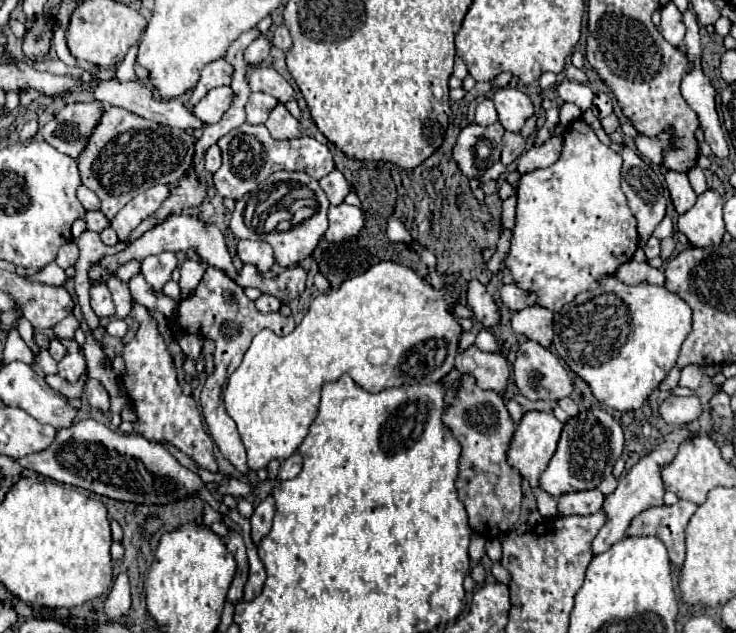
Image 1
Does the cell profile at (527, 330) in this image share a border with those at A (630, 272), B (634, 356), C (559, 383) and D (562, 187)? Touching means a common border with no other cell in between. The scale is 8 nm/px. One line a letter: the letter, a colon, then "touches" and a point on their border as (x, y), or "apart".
A: apart
B: touches (553, 331)
C: touches (537, 342)
D: touches (545, 308)

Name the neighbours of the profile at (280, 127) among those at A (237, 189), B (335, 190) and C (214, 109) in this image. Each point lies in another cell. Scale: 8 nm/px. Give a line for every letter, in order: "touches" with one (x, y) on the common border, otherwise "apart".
A: touches (279, 139)
B: apart
C: apart

